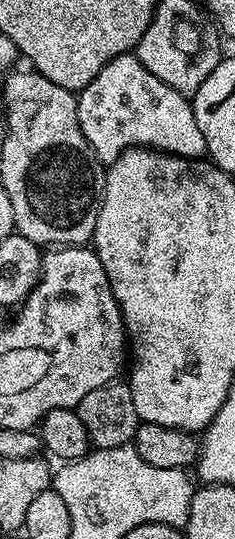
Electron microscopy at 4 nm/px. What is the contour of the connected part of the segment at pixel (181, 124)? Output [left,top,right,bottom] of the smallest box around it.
[78,54,206,165]

